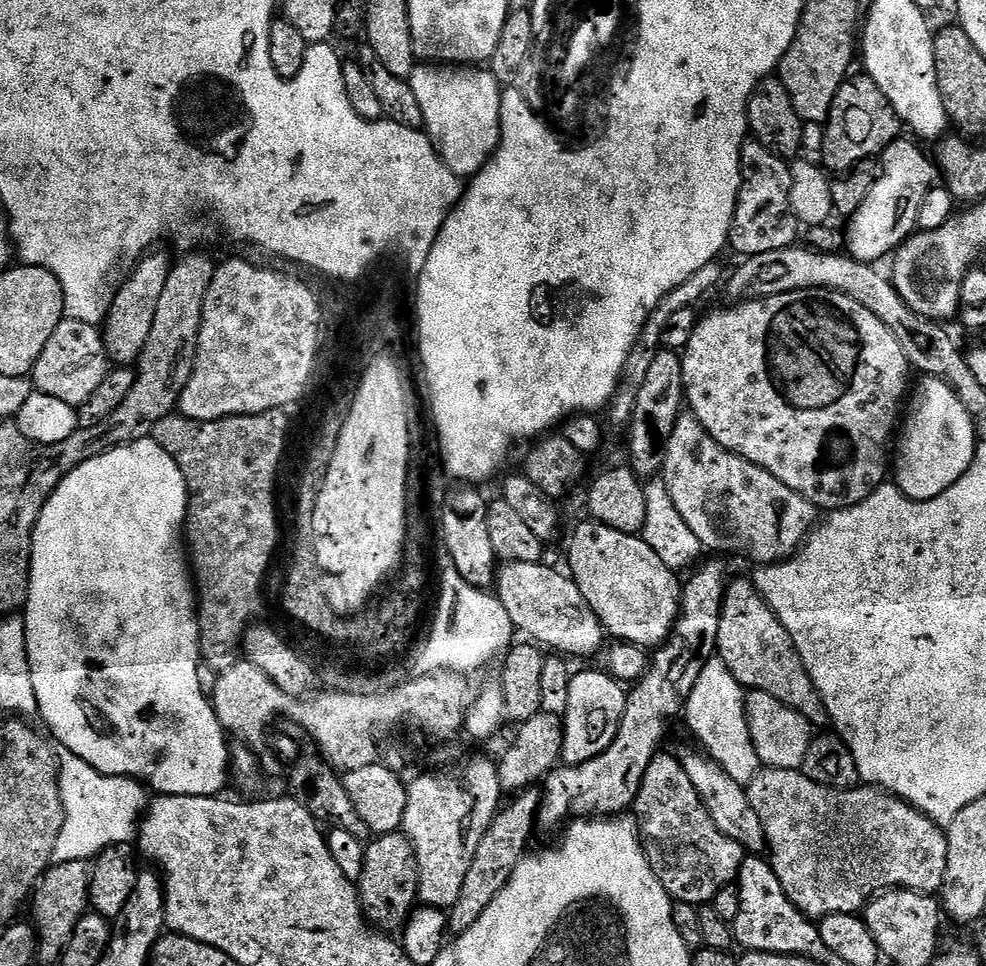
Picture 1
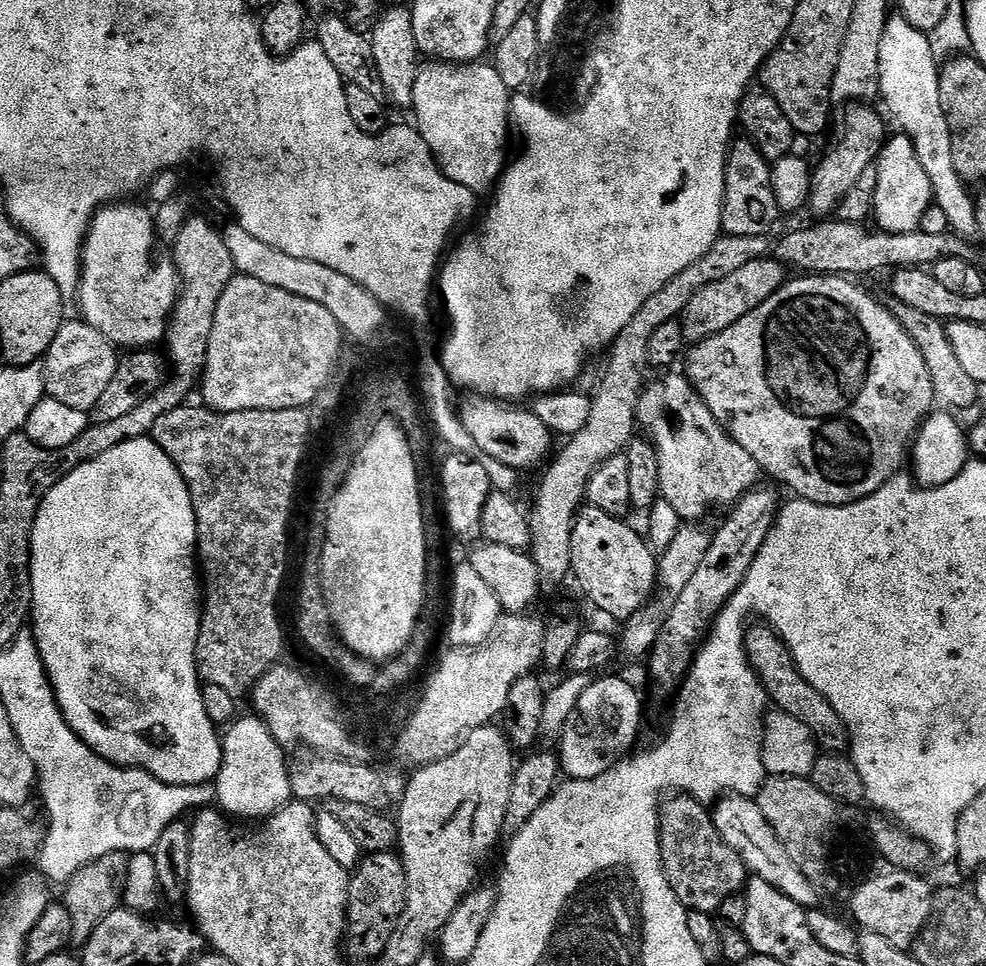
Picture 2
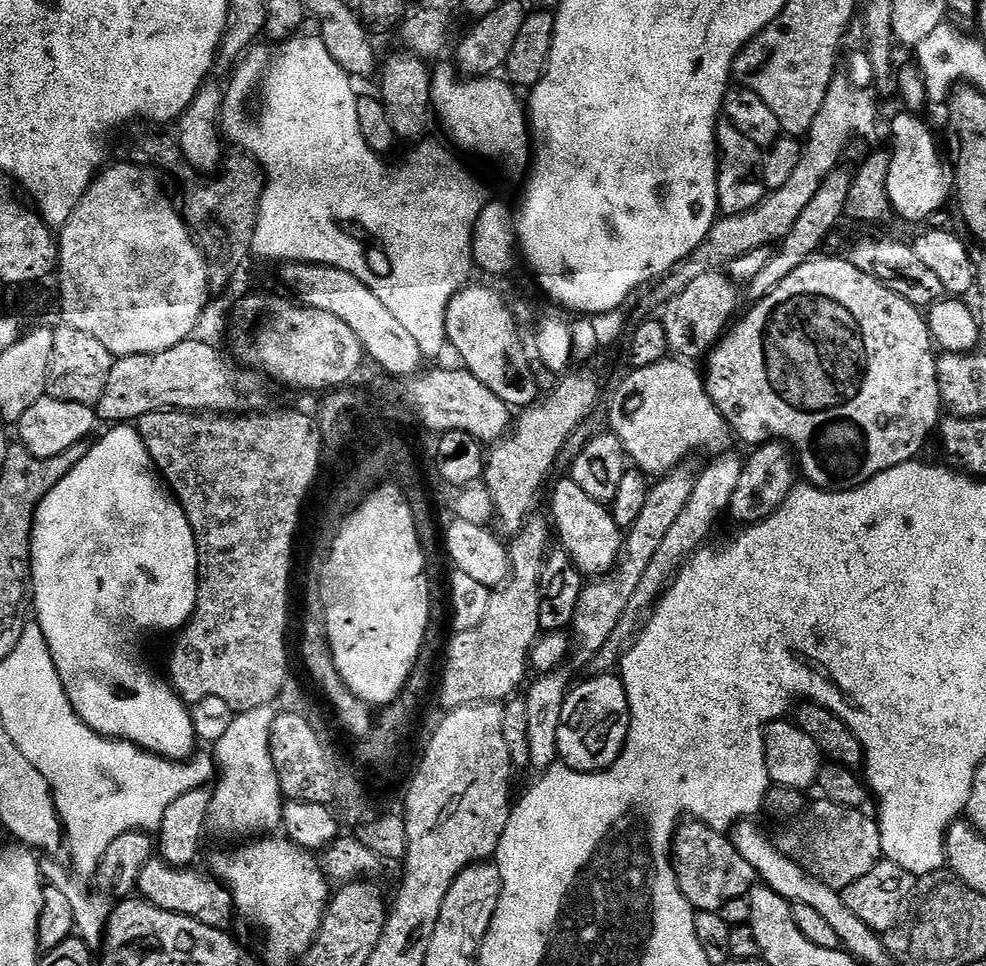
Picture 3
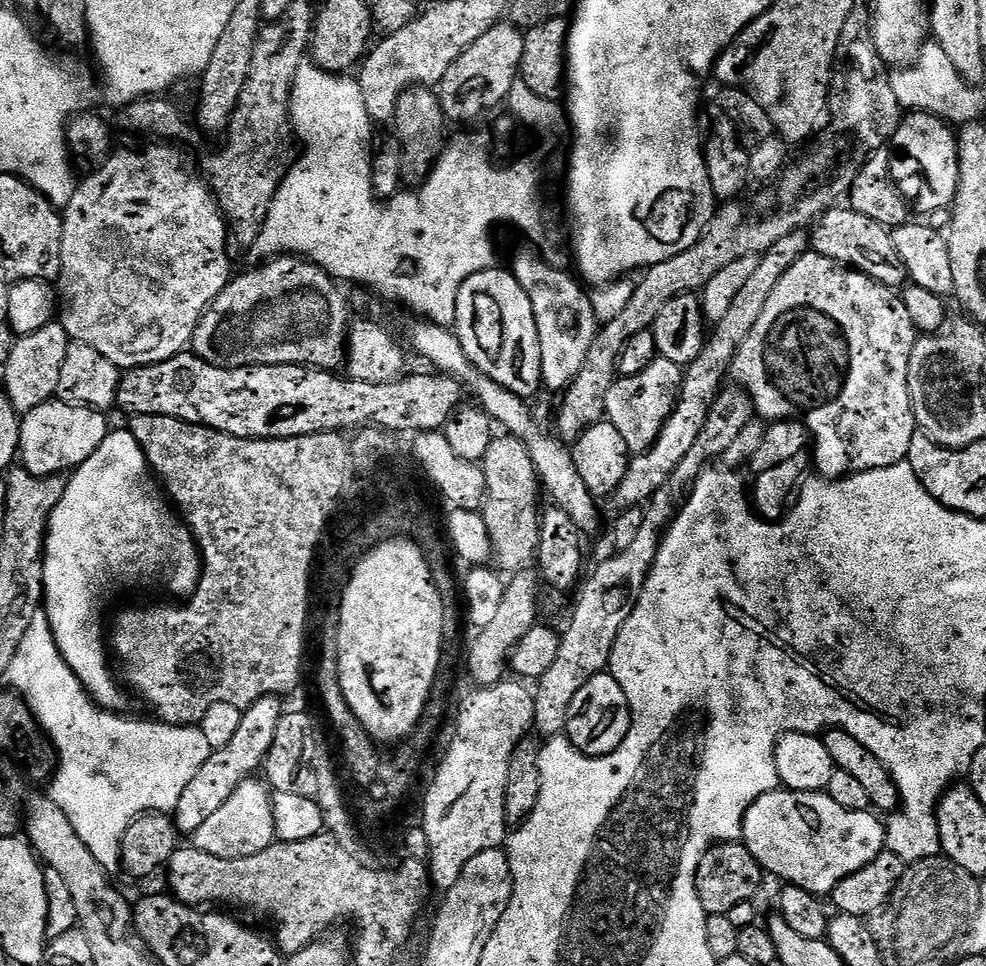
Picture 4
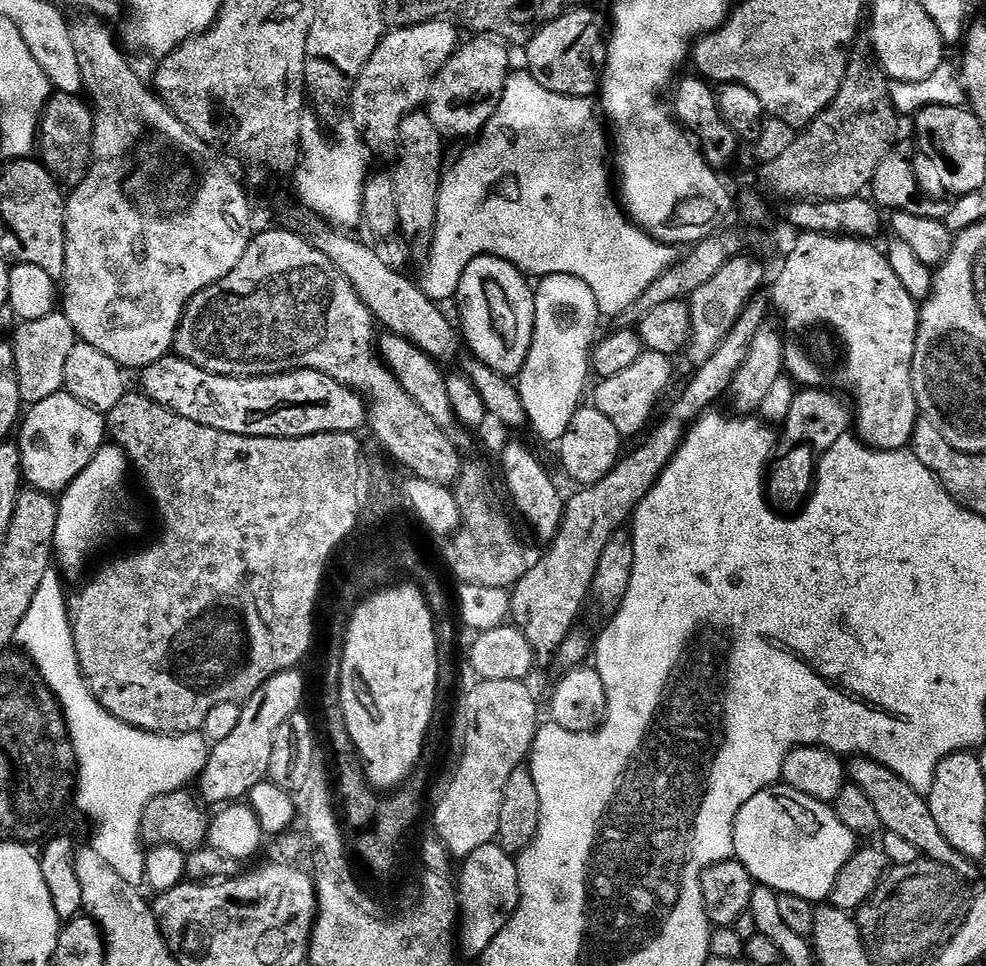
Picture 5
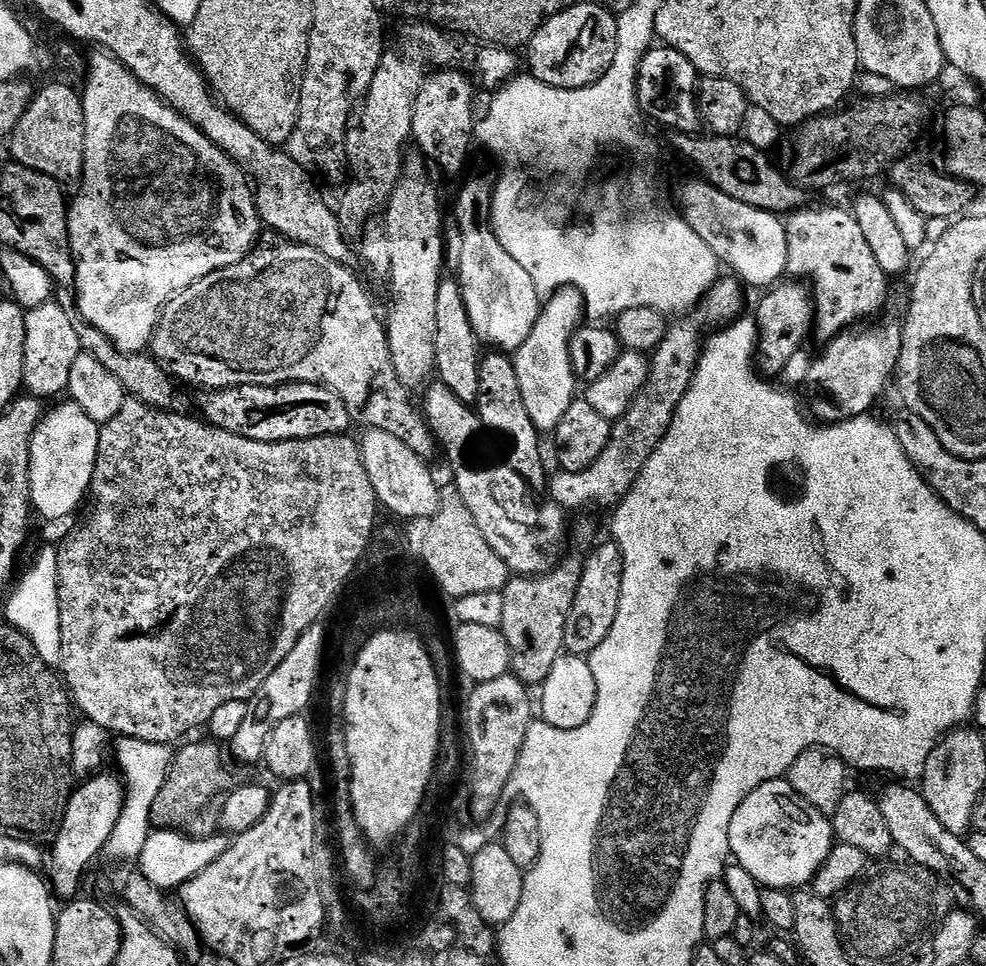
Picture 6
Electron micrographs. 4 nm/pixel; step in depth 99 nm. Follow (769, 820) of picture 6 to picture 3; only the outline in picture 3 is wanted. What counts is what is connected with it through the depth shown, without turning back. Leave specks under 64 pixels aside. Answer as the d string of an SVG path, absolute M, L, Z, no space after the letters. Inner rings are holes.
M827 802L819 803L813 806L809 816L801 815L789 823L793 824L781 834L778 847L784 855L807 868L812 875L825 880L831 888L842 890L880 863L880 826L873 817L871 820L870 817L863 816L863 811L839 808L836 804Z

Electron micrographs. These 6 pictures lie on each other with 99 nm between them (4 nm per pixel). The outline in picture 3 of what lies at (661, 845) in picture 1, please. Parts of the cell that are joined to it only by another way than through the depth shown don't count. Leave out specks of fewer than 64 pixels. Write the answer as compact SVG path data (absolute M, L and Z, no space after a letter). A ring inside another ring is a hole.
M696 818L681 823L672 837L672 869L680 893L696 912L719 912L726 902L747 896L758 880L756 871L738 854L731 839Z

